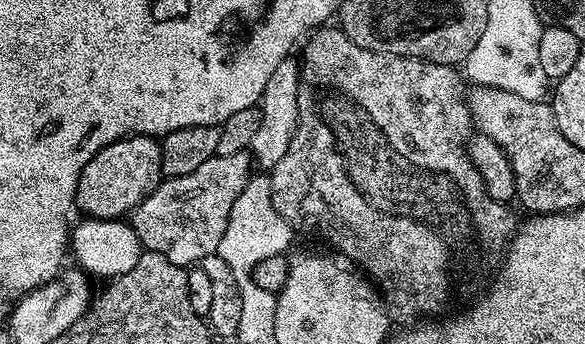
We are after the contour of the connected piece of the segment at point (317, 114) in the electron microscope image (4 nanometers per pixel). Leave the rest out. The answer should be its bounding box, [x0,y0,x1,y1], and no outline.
[269,26,516,322]

